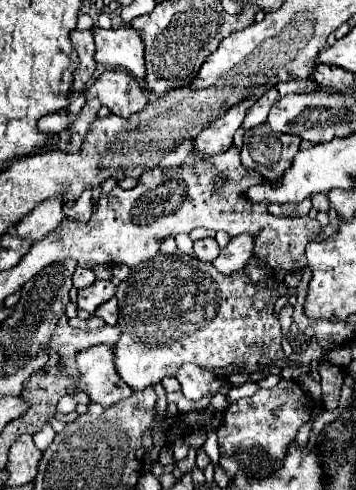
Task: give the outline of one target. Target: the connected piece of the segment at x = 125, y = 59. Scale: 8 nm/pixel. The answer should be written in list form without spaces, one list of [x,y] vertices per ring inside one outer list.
[[[100,26],[92,28],[96,40],[94,60],[104,66],[120,66],[136,78],[144,78],[144,44],[140,32],[132,26],[104,30]]]

